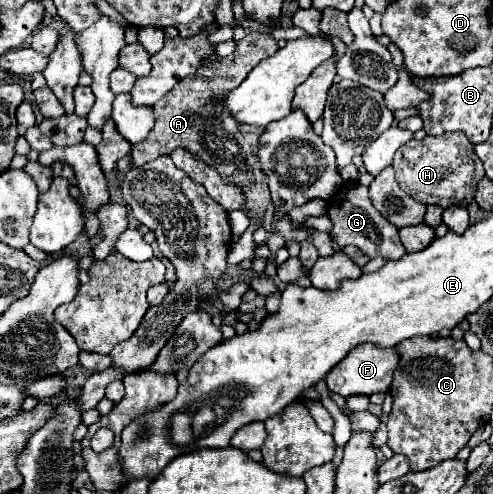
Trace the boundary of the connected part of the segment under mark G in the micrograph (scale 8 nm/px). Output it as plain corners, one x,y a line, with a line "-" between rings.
346,183
342,187
342,191
330,201
328,207
328,215
334,223
330,235
332,239
340,245
356,245
364,255
368,255
370,259
374,257
384,257
388,261
396,261
402,255
406,255
404,245
398,239
398,229
394,225
390,225
372,205
370,195
368,195
368,187
358,185
358,183

